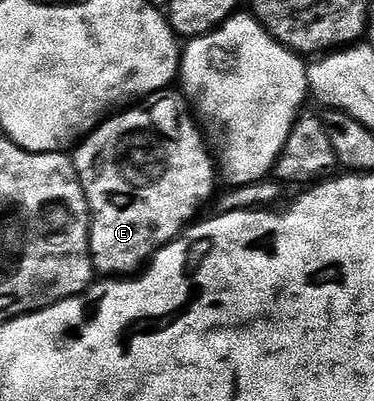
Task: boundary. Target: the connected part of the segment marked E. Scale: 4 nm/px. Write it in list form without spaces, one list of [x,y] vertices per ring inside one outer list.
[[[170,95],[159,96],[150,103],[155,105],[147,109],[130,107],[111,116],[73,150],[72,160],[90,208],[92,263],[103,278],[125,279],[145,270],[162,248],[186,232],[199,216],[197,213],[205,205],[207,208],[215,196],[216,162],[204,134],[196,124],[185,96],[166,96]]]

